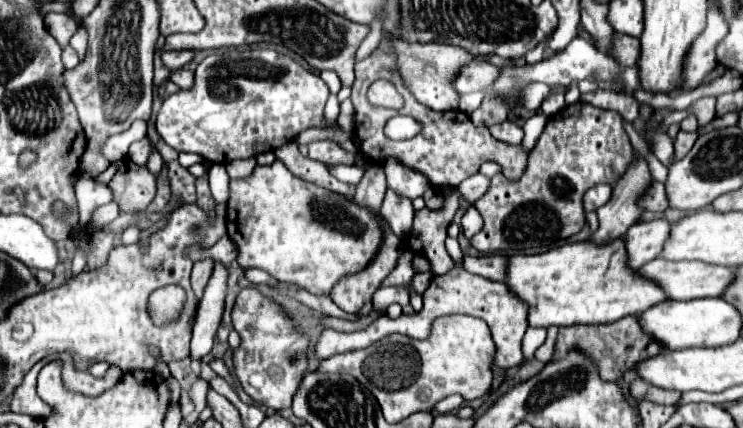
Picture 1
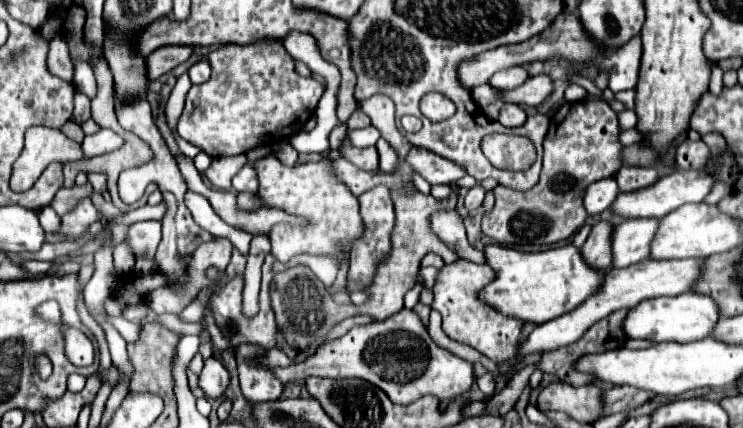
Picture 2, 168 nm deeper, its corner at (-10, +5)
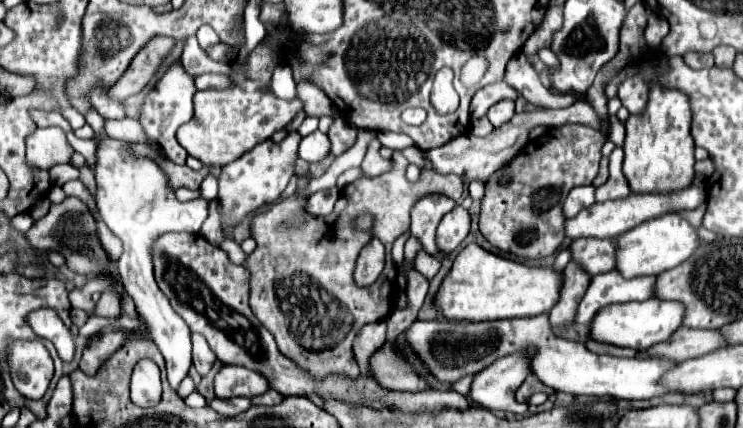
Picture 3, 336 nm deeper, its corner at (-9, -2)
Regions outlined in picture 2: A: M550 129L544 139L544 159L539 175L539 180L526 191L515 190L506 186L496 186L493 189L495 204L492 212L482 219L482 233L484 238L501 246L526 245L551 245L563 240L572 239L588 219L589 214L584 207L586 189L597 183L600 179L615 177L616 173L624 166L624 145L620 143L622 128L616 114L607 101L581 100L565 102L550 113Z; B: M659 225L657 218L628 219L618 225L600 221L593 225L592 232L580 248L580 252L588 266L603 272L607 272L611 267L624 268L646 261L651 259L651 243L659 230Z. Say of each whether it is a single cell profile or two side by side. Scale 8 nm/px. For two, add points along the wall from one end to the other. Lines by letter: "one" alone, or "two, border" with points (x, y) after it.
A: one
B: two, border (615, 225), (611, 235), (612, 266)

